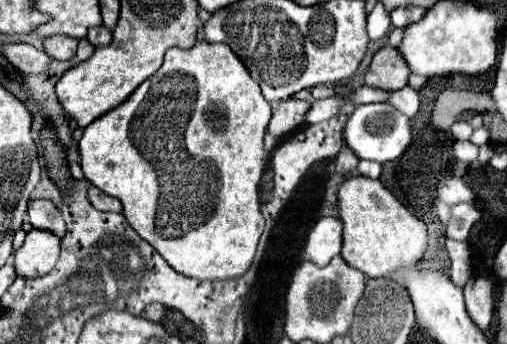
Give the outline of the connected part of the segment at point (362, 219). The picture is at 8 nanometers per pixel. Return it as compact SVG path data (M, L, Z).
M365 176L347 178L339 188L339 218L343 220L343 260L367 278L383 278L395 270L411 268L427 252L427 226L381 186Z

